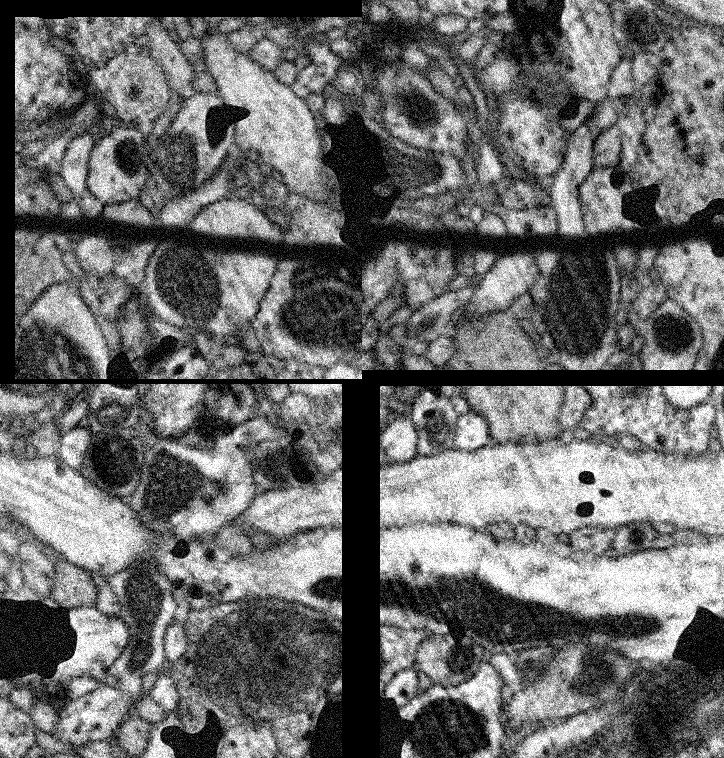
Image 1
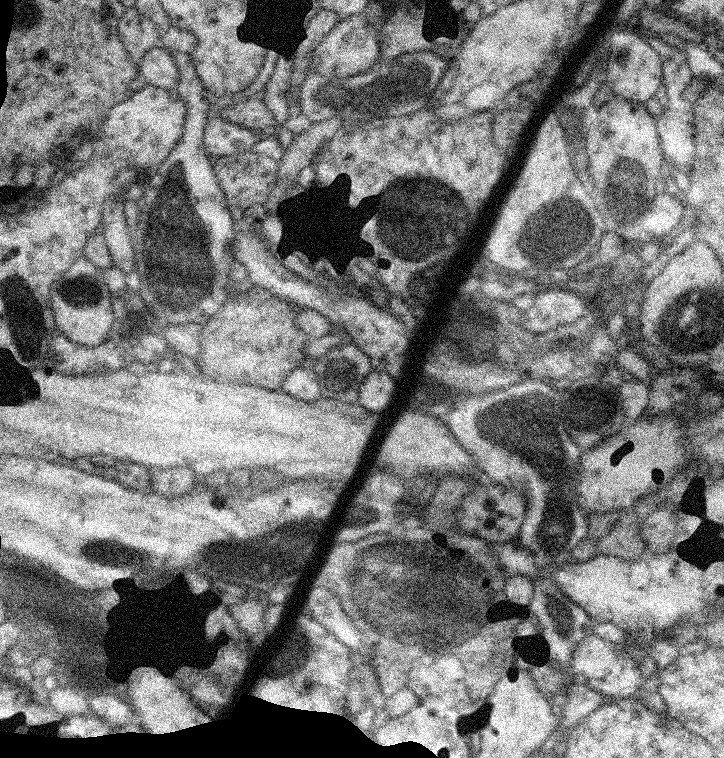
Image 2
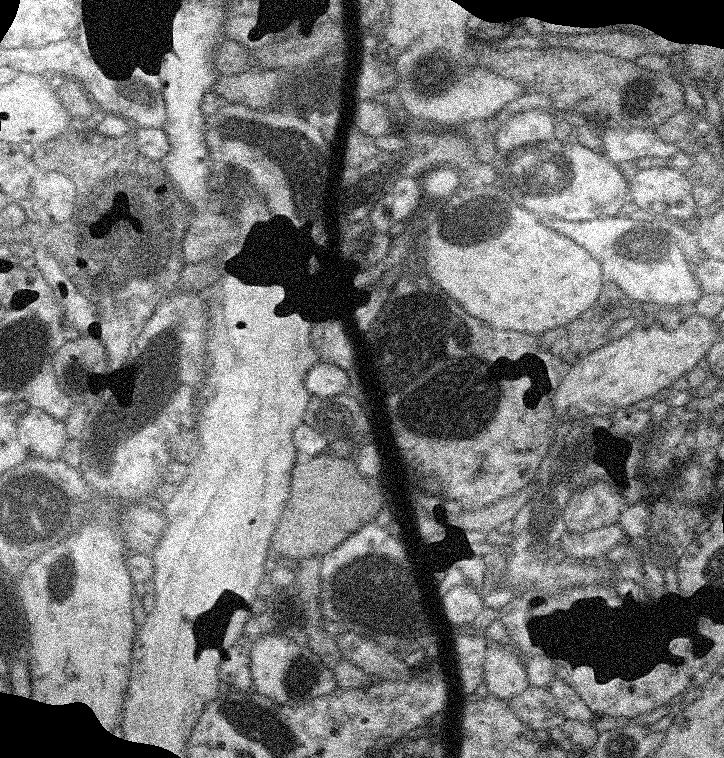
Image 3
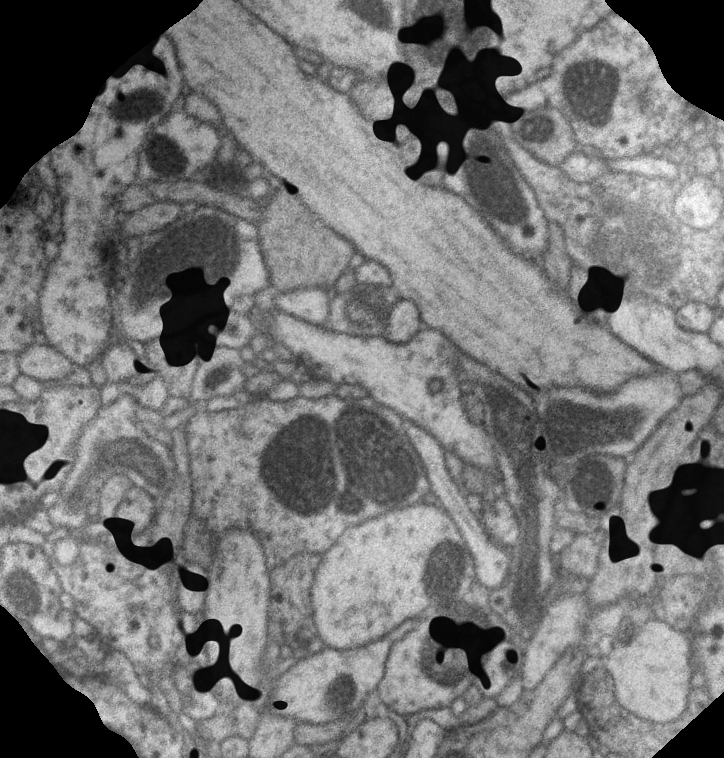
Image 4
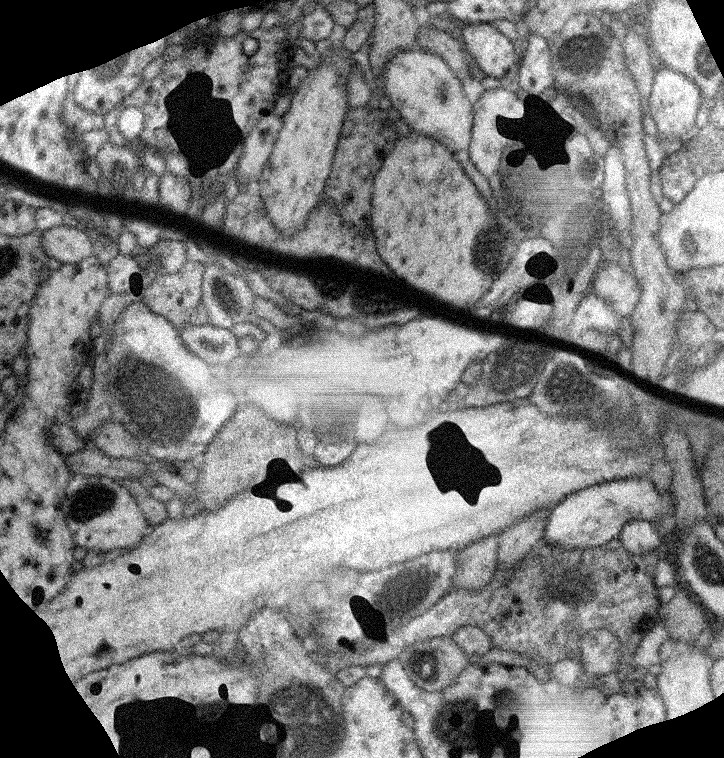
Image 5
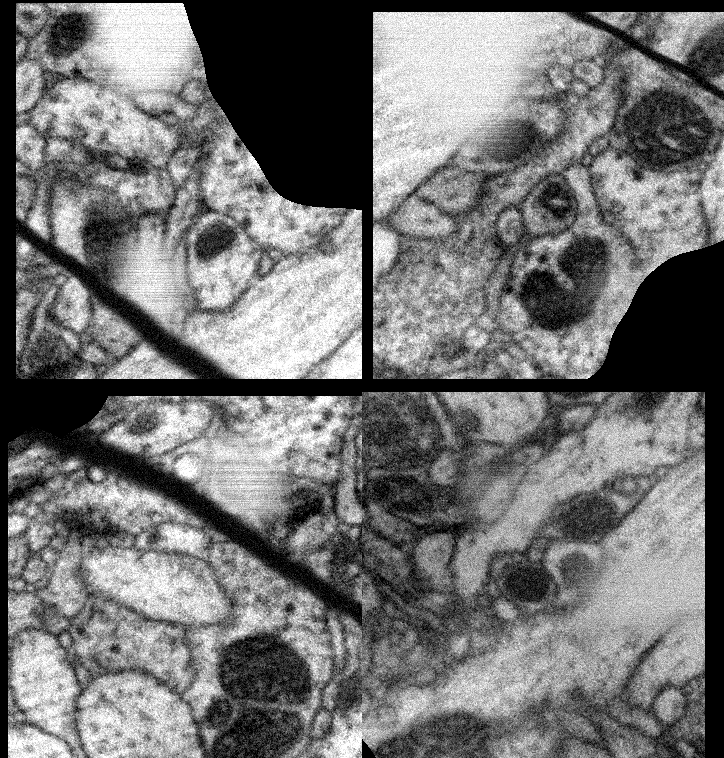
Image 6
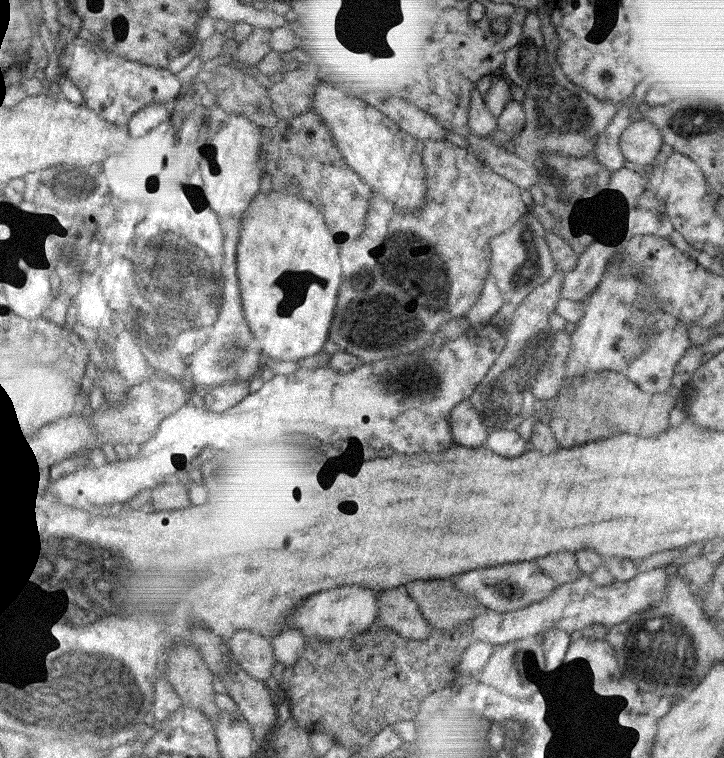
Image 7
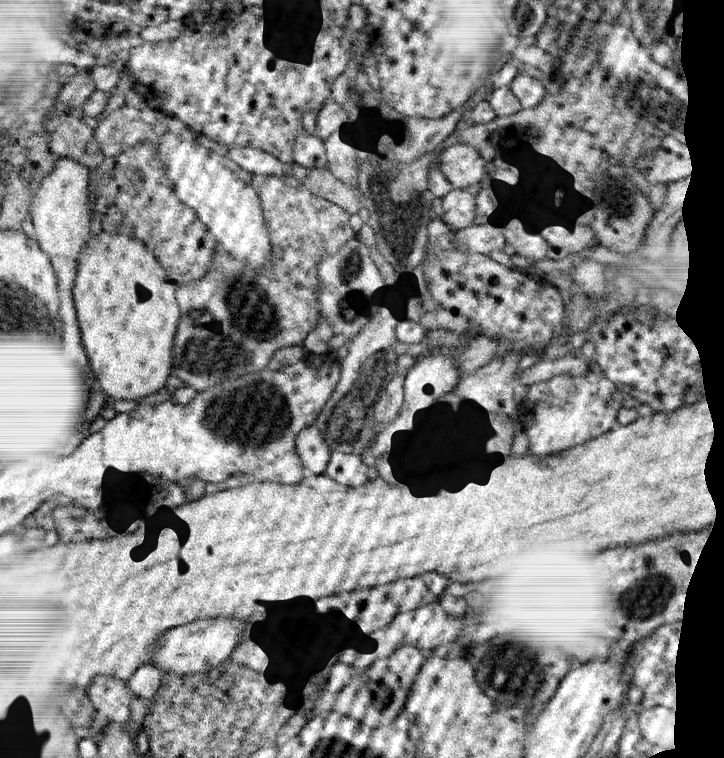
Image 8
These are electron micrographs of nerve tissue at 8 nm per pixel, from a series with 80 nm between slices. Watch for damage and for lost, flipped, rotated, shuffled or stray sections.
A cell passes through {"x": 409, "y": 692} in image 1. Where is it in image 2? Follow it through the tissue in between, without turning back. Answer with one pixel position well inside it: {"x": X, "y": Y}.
{"x": 325, "y": 606}

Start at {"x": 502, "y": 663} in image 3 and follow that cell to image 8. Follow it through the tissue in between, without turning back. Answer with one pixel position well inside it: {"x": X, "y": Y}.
{"x": 463, "y": 166}

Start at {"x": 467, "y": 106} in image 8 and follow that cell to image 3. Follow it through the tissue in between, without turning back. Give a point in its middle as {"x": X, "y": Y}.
{"x": 536, "y": 564}

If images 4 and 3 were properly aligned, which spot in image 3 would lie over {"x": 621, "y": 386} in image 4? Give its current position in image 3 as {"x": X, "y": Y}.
{"x": 254, "y": 166}

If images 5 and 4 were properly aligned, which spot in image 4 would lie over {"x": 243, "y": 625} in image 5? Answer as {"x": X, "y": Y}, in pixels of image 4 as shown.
{"x": 356, "y": 95}

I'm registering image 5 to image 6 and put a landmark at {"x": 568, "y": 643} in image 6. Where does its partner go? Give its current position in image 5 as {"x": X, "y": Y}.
{"x": 633, "y": 412}

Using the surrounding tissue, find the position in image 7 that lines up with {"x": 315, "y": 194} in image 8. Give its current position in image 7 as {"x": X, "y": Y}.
{"x": 486, "y": 166}

